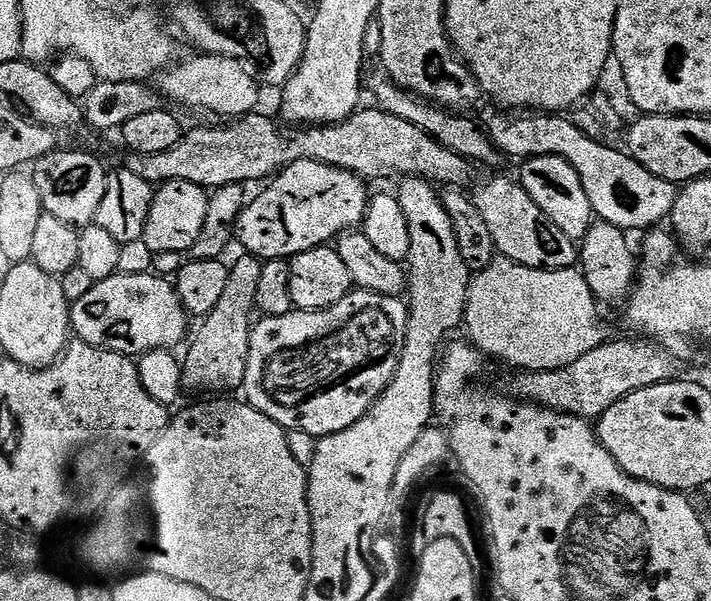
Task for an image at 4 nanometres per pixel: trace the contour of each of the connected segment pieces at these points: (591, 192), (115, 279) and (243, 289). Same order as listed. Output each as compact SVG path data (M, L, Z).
M500 114L504 116L492 116L486 123L486 133L497 151L505 157L517 156L517 161L533 160L535 156L557 156L570 164L582 178L582 190L586 190L586 198L590 198L592 214L596 220L610 222L610 226L618 226L626 234L632 232L643 233L645 230L655 229L669 219L672 215L672 207L676 201L677 185L666 182L666 178L658 178L646 170L627 151L608 144L599 144L582 134L578 126L571 119L560 114Z
M146 274L114 275L97 280L91 290L70 305L70 328L83 343L123 356L139 358L154 350L172 350L184 340L190 317L171 279Z
M241 253L231 263L225 289L210 315L202 321L186 356L182 358L181 387L188 393L200 392L202 396L220 396L239 391L244 384L246 362L249 360L249 335L258 294L259 275L263 261L248 253Z

